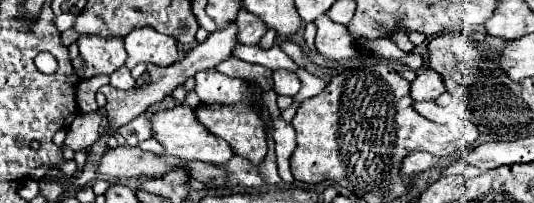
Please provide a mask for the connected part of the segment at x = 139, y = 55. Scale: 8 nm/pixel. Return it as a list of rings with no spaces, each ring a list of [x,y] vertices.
[[[139,28],[125,36],[127,68],[139,62],[151,62],[157,66],[171,66],[177,62],[177,42],[171,36],[157,34],[153,28]]]

